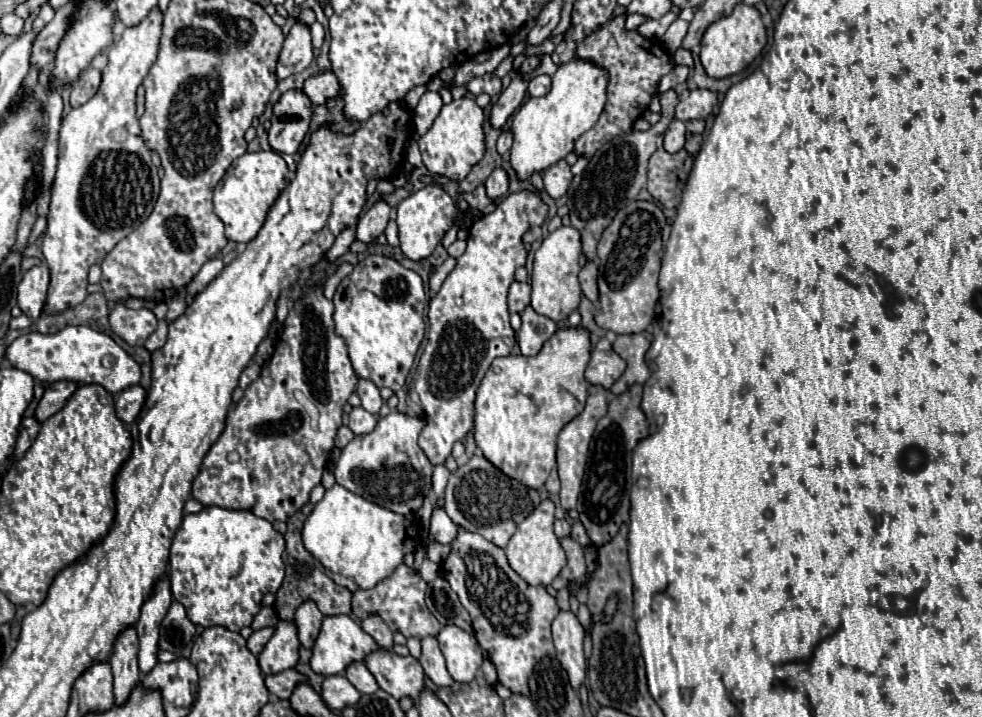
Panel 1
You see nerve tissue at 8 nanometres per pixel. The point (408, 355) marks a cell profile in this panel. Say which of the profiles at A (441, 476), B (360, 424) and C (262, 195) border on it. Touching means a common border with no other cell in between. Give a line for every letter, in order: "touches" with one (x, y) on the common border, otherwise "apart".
A: apart
B: apart
C: apart

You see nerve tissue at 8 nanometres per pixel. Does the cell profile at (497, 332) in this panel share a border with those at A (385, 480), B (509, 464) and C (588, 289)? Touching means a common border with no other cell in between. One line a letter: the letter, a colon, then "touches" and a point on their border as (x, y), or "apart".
A: touches (420, 434)
B: touches (480, 382)
C: apart

